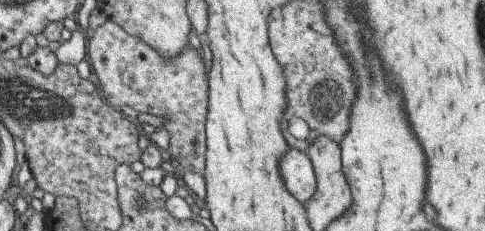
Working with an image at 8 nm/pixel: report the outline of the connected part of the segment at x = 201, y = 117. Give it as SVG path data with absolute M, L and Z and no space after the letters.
M111 19L93 30L86 48L91 69L99 81L102 99L117 109L129 105L136 112L163 117L162 128L169 136L164 155L176 159L183 173L192 171L203 177L208 85L201 54L189 45L176 56L163 57L139 36L123 31Z

